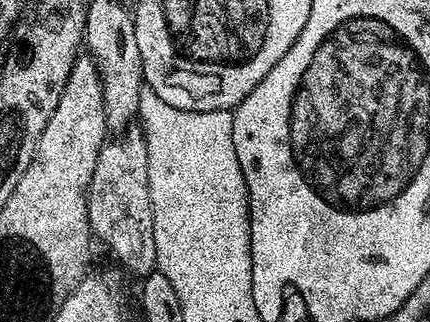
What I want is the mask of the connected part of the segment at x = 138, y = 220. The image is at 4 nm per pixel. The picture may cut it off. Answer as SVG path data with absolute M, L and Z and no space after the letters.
M130 127L102 148L89 187L89 226L92 235L96 239L98 236L113 251L114 258L137 278L157 271L155 218L147 182L147 142L140 127Z

